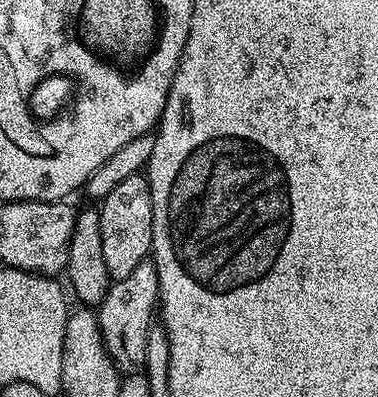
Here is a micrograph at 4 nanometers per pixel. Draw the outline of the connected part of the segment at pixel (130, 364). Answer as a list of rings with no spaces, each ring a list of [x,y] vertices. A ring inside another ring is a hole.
[[[147,261],[136,265],[128,277],[111,282],[104,301],[97,304],[96,314],[103,343],[119,372],[134,373],[145,364],[148,333],[155,326],[159,303],[158,271],[153,262]]]

